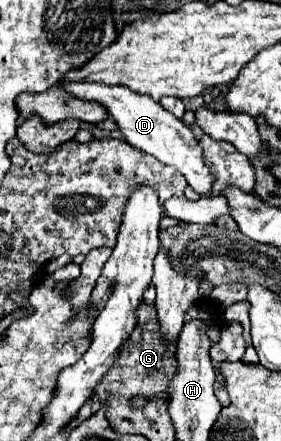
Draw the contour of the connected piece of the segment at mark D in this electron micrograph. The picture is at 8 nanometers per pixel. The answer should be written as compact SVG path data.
M61 81L59 83L63 91L71 93L77 99L95 101L105 107L107 115L117 123L121 135L125 141L147 155L153 155L161 163L177 169L181 175L185 175L187 183L201 195L211 195L213 175L203 163L203 153L199 147L199 141L191 133L189 127L177 117L173 117L169 111L165 111L157 101L153 101L149 95L139 95L123 85L103 85L103 83L87 83L87 81Z

